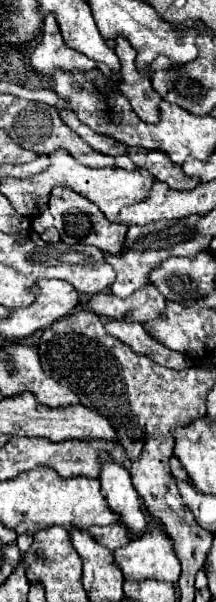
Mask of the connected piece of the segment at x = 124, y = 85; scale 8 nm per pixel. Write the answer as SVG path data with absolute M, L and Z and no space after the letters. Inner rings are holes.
M117 38L115 42L117 42L115 54L119 56L121 78L123 78L123 82L119 82L121 94L127 96L133 110L137 112L137 116L143 122L157 124L159 122L159 102L161 102L161 98L151 88L151 80L137 74L135 48L131 48L131 44L127 44L127 40L123 40L123 38Z

